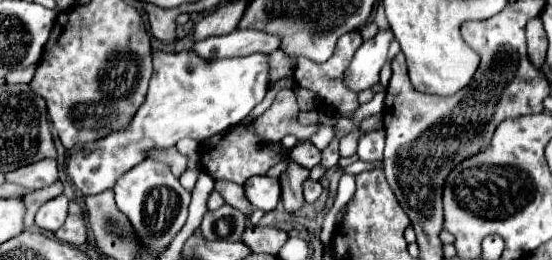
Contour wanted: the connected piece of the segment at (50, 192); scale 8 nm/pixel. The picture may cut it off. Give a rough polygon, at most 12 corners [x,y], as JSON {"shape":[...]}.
{"shape":[[59,181],[45,189],[27,193],[25,227],[33,227],[33,217],[45,201],[61,195]]}

